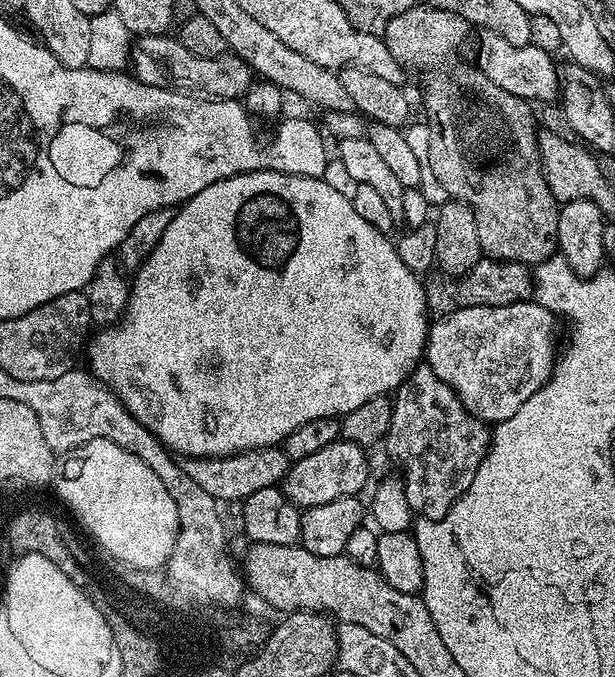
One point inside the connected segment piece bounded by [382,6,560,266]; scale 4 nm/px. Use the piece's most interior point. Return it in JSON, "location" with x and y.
{"location":[483,150]}

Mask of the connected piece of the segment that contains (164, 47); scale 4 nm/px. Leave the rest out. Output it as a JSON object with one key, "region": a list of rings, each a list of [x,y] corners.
{"region":[[[172,34],[135,37],[130,72],[143,84],[218,100],[240,100],[254,83],[253,70],[242,58],[233,54],[202,58],[194,54],[194,50],[186,50],[186,46],[182,46],[182,42]]]}

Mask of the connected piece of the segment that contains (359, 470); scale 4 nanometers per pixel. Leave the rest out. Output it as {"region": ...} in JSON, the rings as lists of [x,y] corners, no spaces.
{"region":[[[341,438],[330,442],[330,446],[309,454],[306,458],[291,461],[282,481],[282,491],[301,510],[334,502],[334,498],[360,496],[368,484],[368,456],[365,449],[349,440]]]}

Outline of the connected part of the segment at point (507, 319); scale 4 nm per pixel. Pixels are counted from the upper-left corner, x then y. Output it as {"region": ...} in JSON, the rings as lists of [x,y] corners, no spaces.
{"region":[[[535,302],[463,308],[449,316],[439,317],[429,327],[426,363],[434,370],[434,374],[438,374],[438,378],[442,378],[442,382],[453,388],[471,416],[495,426],[518,414],[522,402],[533,396],[552,376],[552,369],[558,359],[556,324],[558,325],[558,317]]]}

